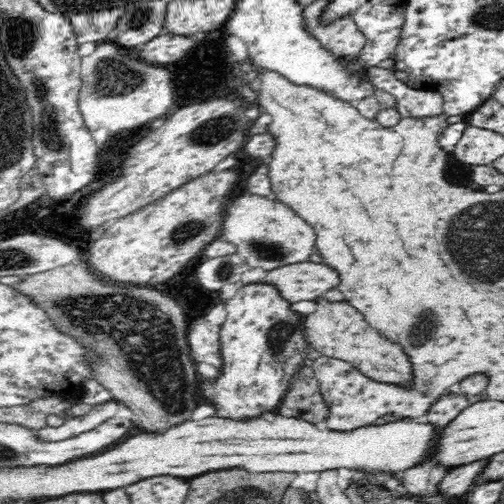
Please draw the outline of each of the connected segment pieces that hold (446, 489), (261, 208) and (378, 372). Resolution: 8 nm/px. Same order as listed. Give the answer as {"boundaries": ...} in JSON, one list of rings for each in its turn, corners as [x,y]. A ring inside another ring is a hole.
{"boundaries":[[[[486,459],[451,467],[442,478],[442,482],[438,484],[441,496],[452,500],[457,495],[469,494],[477,487],[476,480],[484,470],[484,466],[486,466]]],[[[248,192],[239,194],[224,206],[224,220],[218,238],[236,245],[236,254],[242,256],[248,266],[259,266],[267,271],[286,264],[308,262],[316,253],[314,230],[300,216],[276,198]]],[[[324,298],[318,300],[318,308],[304,316],[304,328],[302,333],[305,335],[309,348],[322,352],[324,356],[346,362],[358,369],[362,375],[378,383],[398,384],[400,387],[410,387],[413,384],[412,364],[408,356],[404,354],[402,345],[383,337],[374,327],[370,326],[370,323],[366,322],[363,314],[350,306],[346,300],[344,302],[330,302]]]]}

